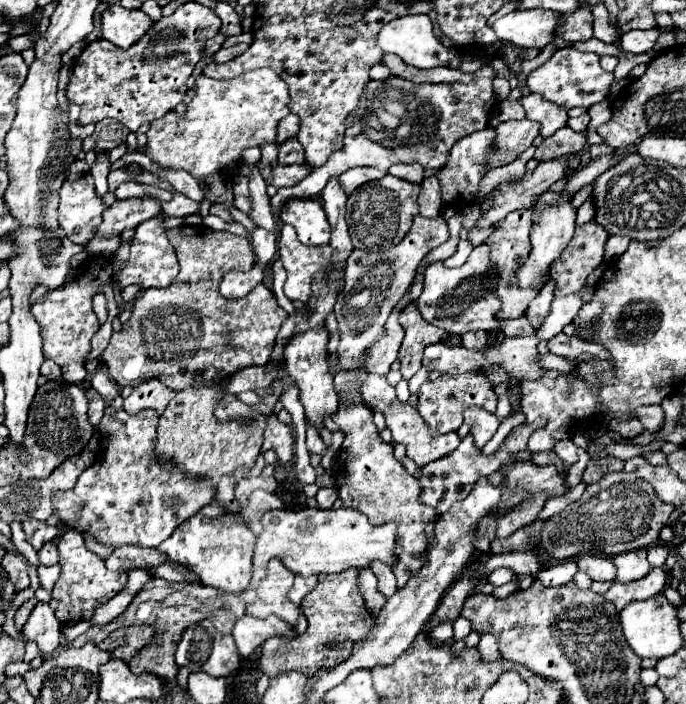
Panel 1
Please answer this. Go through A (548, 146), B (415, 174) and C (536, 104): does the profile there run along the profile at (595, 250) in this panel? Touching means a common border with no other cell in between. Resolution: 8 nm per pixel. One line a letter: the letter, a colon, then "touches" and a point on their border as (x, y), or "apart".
A: apart
B: apart
C: apart

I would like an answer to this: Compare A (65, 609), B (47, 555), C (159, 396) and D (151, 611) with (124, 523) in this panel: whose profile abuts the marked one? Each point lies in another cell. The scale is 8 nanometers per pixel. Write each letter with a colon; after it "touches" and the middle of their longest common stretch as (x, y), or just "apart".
A: touches (73, 529)
B: apart
C: touches (141, 409)
D: apart

